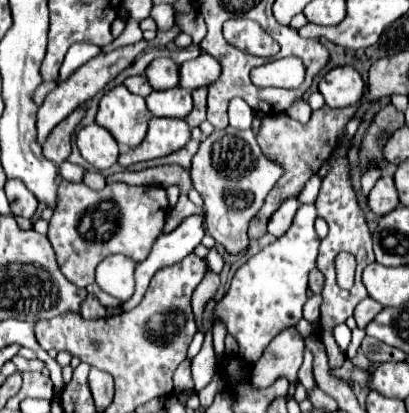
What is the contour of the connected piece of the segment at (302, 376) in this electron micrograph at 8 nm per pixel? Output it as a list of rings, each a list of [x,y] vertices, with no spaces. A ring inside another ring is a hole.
[[[305,349],[304,353],[304,360],[301,369],[299,369],[299,381],[301,381],[301,385],[305,385],[305,389],[307,389],[307,397],[309,397],[309,393],[311,393],[313,387],[315,387],[315,379],[313,379],[312,369],[313,355],[309,349]]]

